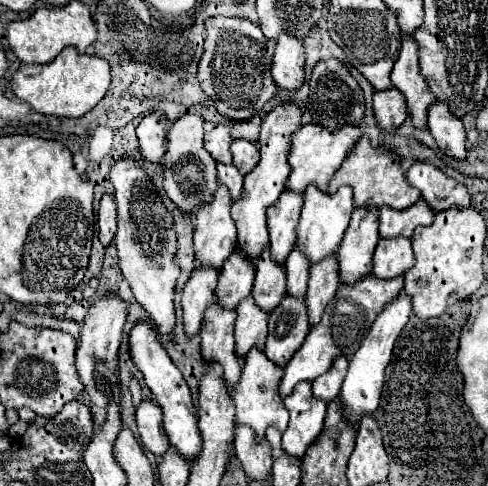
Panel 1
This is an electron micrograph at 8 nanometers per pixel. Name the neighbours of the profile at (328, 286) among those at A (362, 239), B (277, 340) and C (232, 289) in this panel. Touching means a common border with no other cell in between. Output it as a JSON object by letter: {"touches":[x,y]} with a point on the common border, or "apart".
{"A":{"touches":[338,269]},"B":{"touches":[307,313]},"C":"apart"}

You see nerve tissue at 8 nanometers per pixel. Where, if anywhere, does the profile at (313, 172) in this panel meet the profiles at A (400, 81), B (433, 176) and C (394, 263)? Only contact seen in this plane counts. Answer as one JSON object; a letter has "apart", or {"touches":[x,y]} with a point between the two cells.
{"A":"apart","B":"apart","C":"apart"}

